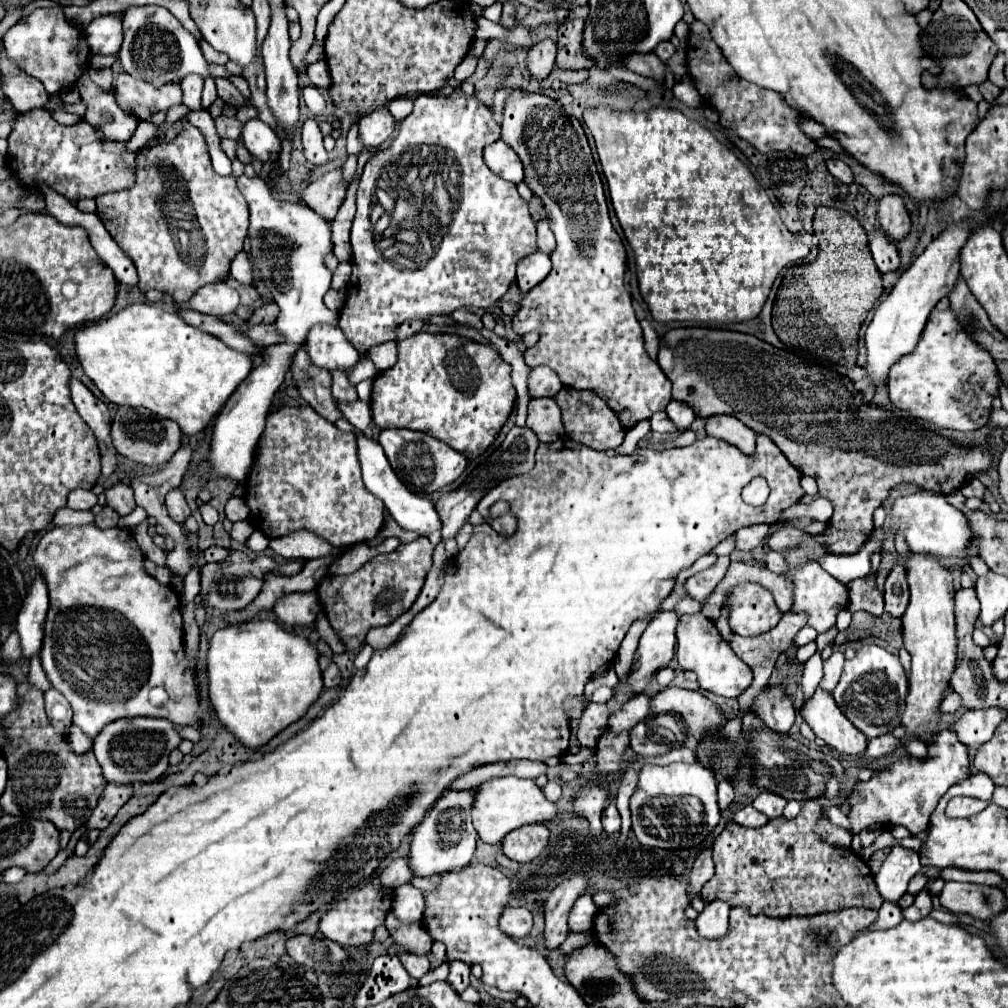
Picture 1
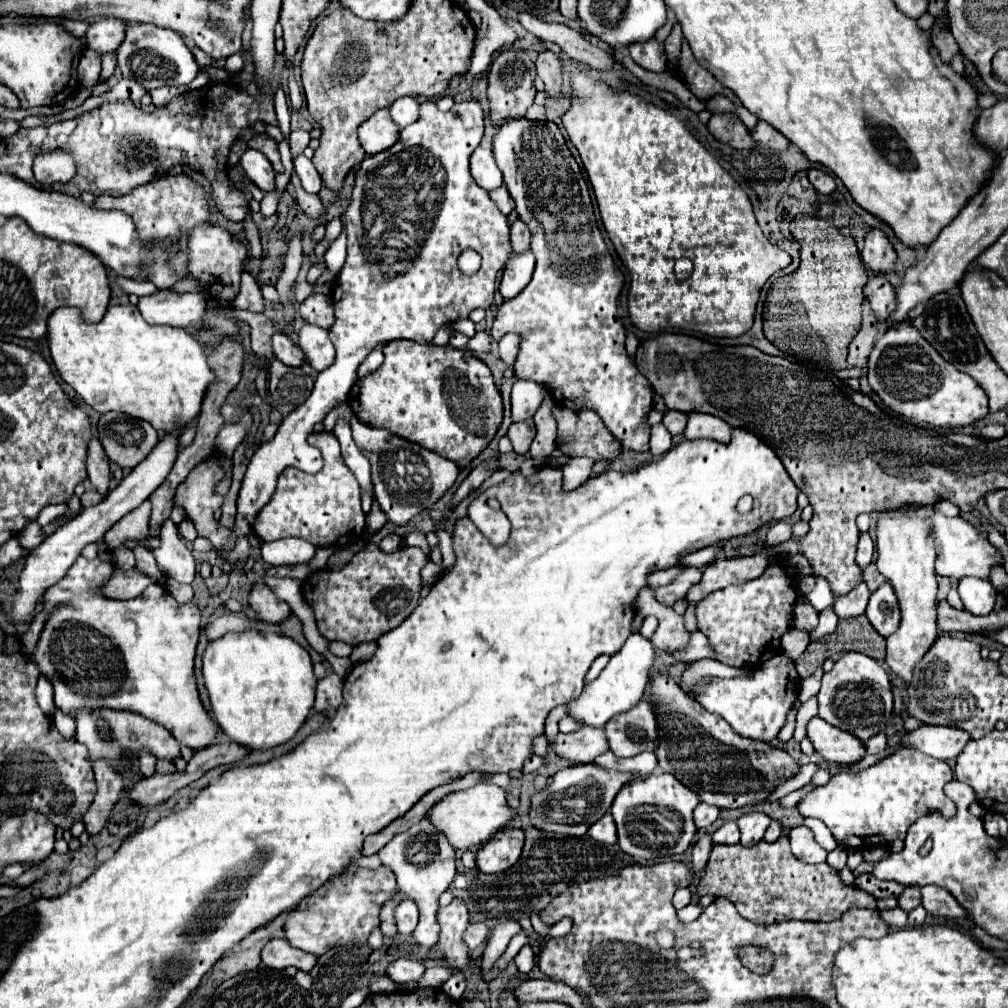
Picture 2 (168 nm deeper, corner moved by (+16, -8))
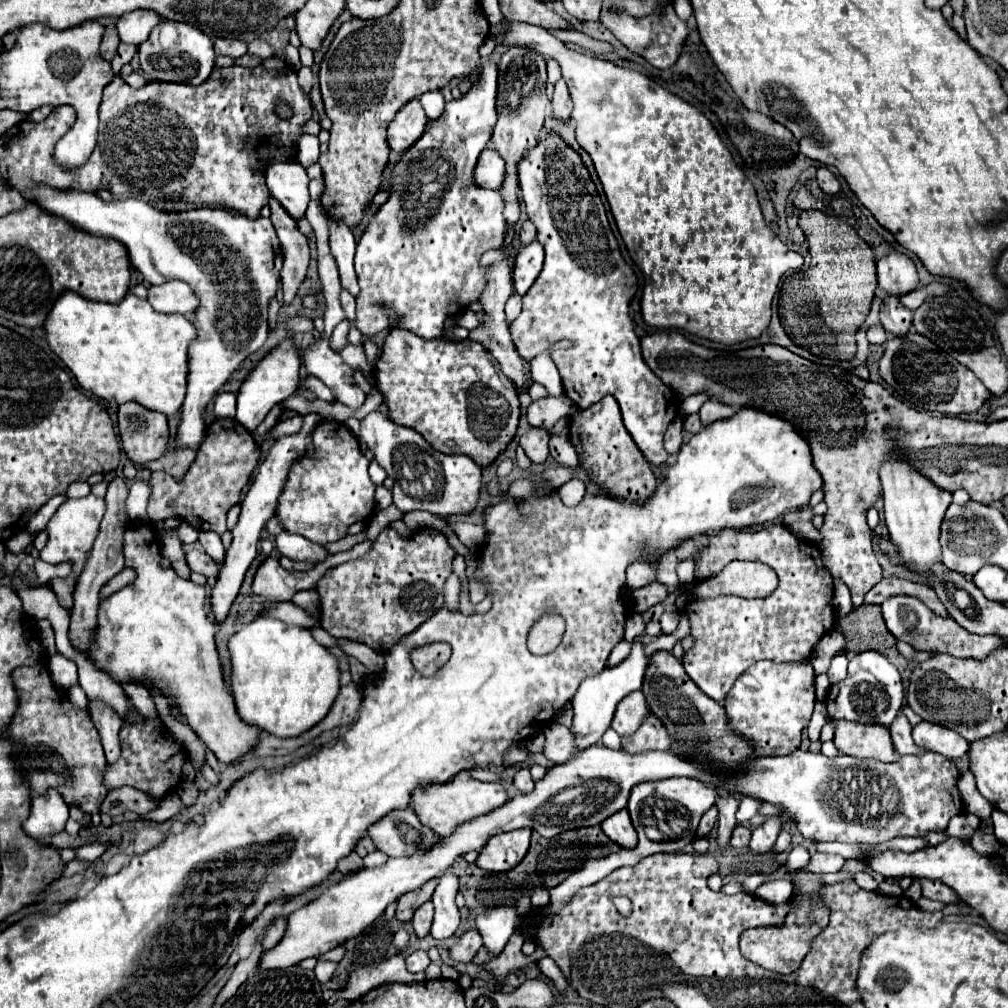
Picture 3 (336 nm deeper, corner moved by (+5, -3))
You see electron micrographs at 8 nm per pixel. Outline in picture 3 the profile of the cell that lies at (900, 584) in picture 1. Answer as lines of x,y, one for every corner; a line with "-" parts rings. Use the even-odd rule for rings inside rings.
893,596
887,598
883,604
883,618
889,628
889,632
903,642
909,642
917,650
931,650
931,652
947,652
953,656
969,656
983,660
993,648
1003,646
1005,642
999,636
977,636
969,634
965,628
961,628
951,618
941,618
935,612
931,612
921,600
915,600
913,596

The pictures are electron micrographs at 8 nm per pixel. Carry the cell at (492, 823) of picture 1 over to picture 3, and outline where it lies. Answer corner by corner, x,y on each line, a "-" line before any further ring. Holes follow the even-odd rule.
459,772
453,780
441,784
441,786
431,786
431,788
413,792
415,814
419,816
419,820
425,826
433,828
443,838
451,836
451,832
455,832
455,828
459,824
465,824
477,816
485,816
485,814
493,812
495,808
501,808
507,802
509,802
509,796
507,796
507,790
503,788
503,784
479,782
479,780
471,778
469,772

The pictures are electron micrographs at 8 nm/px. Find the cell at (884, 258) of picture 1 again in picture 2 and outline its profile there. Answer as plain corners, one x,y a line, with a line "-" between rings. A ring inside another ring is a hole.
872,277
864,287
864,295
870,301
870,307
878,323
888,323
890,315
896,311
896,295
886,277

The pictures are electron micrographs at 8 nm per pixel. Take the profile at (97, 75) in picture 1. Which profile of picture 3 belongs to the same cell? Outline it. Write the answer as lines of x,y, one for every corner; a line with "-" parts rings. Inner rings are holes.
109,22
109,24
107,24
107,30
105,30
105,34
103,34
103,40
101,40
101,48
99,48
99,54
103,56
103,60
111,62
113,56
117,54
117,46
119,46
119,36
117,36
115,24

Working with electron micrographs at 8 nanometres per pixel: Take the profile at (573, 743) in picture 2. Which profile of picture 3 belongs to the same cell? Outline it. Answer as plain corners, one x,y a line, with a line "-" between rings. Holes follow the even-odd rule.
553,722
545,728
545,738
543,754
555,764
563,764
579,754
579,748
575,748
575,734
559,722

